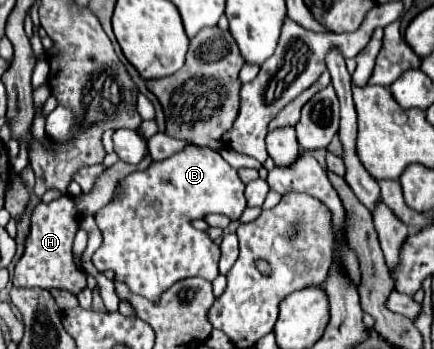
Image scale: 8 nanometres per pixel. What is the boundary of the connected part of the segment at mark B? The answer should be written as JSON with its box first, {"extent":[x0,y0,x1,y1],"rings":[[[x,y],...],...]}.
{"extent":[92,146,246,302],"rings":[[[186,146],[170,158],[150,164],[150,168],[144,172],[132,172],[120,182],[120,188],[120,198],[112,200],[100,210],[98,228],[102,232],[102,244],[92,256],[92,262],[98,270],[114,270],[116,280],[122,280],[132,292],[152,302],[158,300],[158,296],[170,288],[170,284],[182,278],[200,276],[212,282],[218,276],[220,248],[206,236],[206,232],[194,230],[190,224],[194,218],[204,218],[210,212],[238,218],[246,208],[244,184],[238,178],[238,172],[230,168],[230,164],[226,164],[218,152],[210,148]]]}

